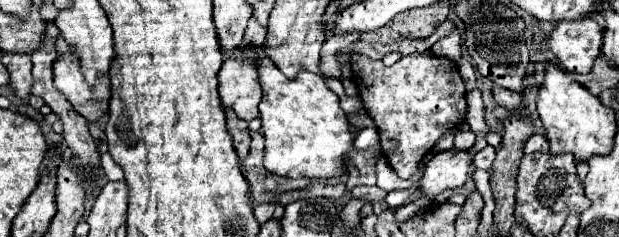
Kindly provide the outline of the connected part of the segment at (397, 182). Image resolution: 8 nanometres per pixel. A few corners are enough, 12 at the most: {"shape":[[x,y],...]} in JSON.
{"shape":[[384,156],[376,160],[378,184],[386,192],[410,188],[425,171],[419,167],[404,180],[390,168]]}

